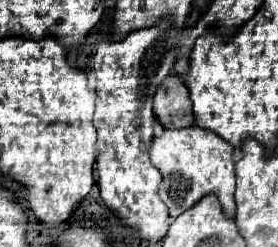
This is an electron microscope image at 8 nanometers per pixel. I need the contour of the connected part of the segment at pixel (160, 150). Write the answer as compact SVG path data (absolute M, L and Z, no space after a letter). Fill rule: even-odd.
M198 126L182 128L182 130L164 130L160 138L152 142L152 164L162 174L162 200L170 208L170 216L178 218L182 212L196 206L208 194L218 196L222 210L228 218L234 218L236 204L234 204L234 148L230 148L222 138L212 132L204 132Z

